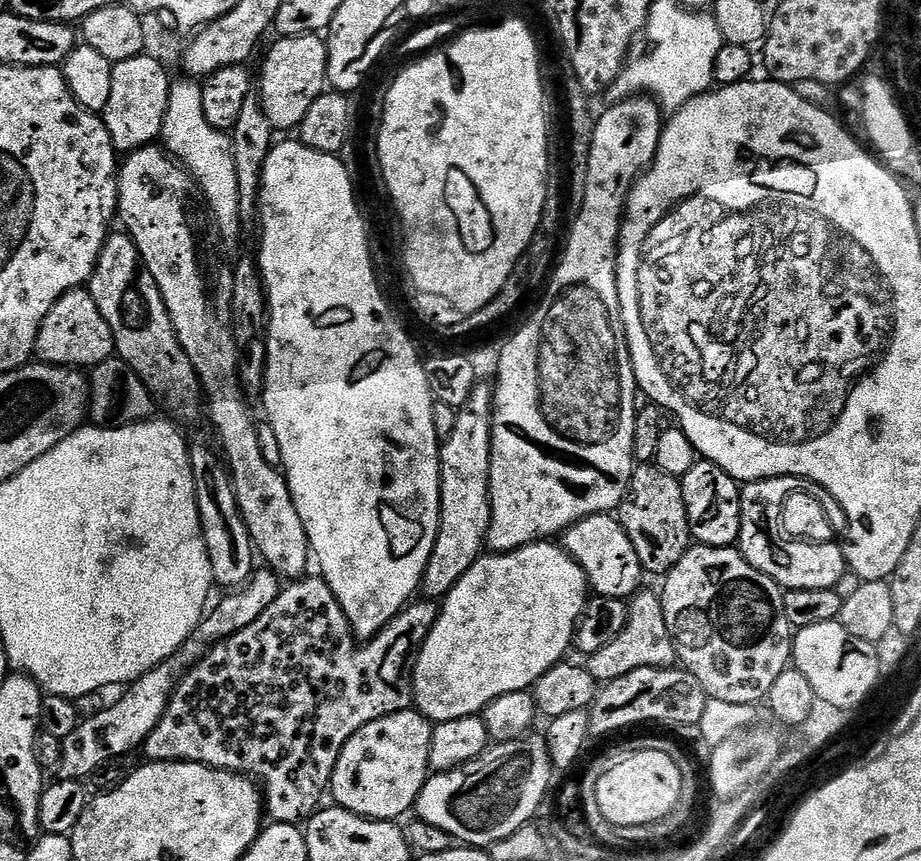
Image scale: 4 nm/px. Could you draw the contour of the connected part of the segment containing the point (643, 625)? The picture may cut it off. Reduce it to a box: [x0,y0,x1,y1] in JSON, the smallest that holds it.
[586,590,677,682]

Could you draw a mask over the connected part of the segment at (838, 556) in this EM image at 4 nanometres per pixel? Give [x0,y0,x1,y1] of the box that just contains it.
[738,476,846,590]

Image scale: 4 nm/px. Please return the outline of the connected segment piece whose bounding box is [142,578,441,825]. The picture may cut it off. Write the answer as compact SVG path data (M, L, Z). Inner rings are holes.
M301 578L281 587L276 601L253 624L246 626L246 630L229 636L228 639L221 640L218 644L213 644L204 655L203 660L194 665L185 674L184 679L180 681L175 694L166 706L166 714L162 714L158 726L148 735L147 740L142 745L142 752L145 752L148 755L147 759L152 762L207 764L209 768L223 768L226 772L238 772L241 776L255 778L262 785L267 819L274 824L299 825L301 822L307 821L321 807L320 799L326 796L329 791L332 783L332 772L336 769L338 758L349 738L358 730L362 730L362 726L366 726L378 718L386 718L395 712L406 712L413 707L412 674L414 668L412 663L420 655L420 648L426 642L426 638L436 624L437 618L440 617L441 610L441 605L435 599L417 599L401 610L377 636L361 643L360 649L356 652L358 641L352 635L352 629L346 626L344 611L334 598L330 586L322 578L308 579Z

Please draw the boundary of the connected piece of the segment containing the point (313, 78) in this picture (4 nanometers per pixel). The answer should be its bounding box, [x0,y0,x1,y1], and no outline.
[258,35,328,129]

